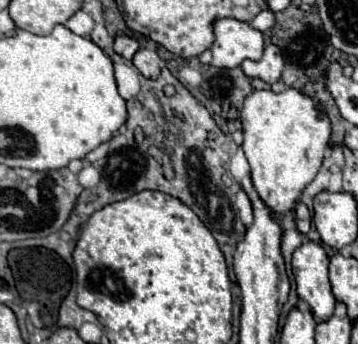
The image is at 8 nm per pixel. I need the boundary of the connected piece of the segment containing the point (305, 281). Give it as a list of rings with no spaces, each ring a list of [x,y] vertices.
[[[304,242],[294,250],[292,256],[296,292],[308,302],[312,314],[320,320],[328,320],[336,304],[328,280],[328,264],[330,262],[322,244],[316,242]]]

